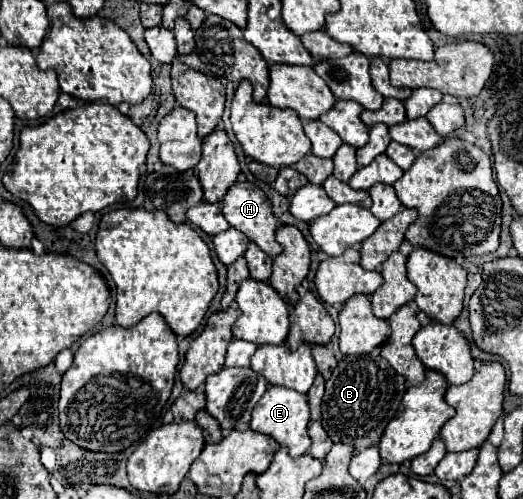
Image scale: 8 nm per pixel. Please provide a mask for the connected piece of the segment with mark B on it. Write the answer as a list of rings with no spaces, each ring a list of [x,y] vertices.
[[[378,348],[370,354],[344,356],[334,368],[330,380],[326,382],[322,426],[332,438],[332,442],[348,442],[354,446],[354,452],[358,454],[380,442],[380,436],[384,434],[388,422],[394,418],[404,392],[404,376],[396,374],[388,360],[380,356]]]

